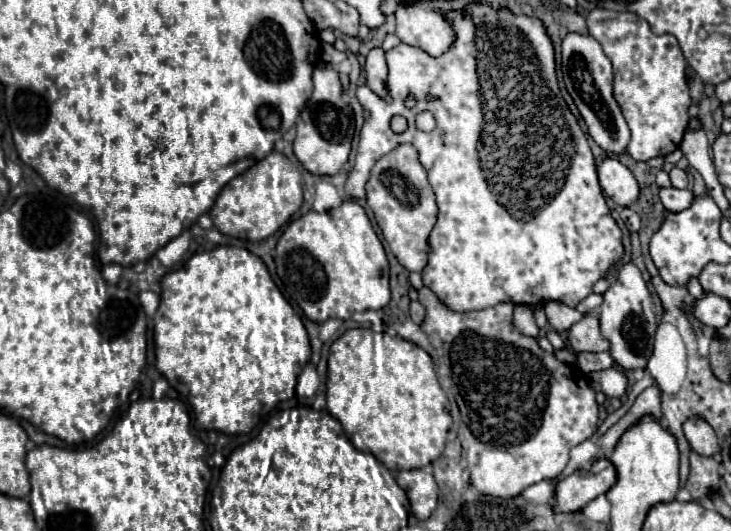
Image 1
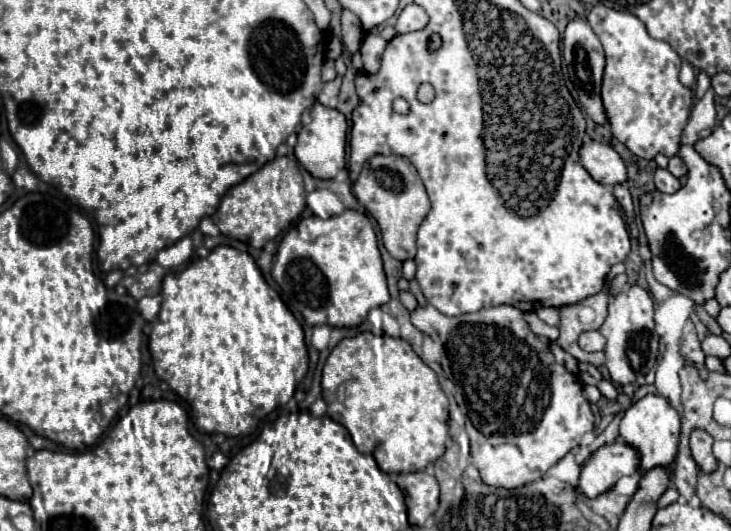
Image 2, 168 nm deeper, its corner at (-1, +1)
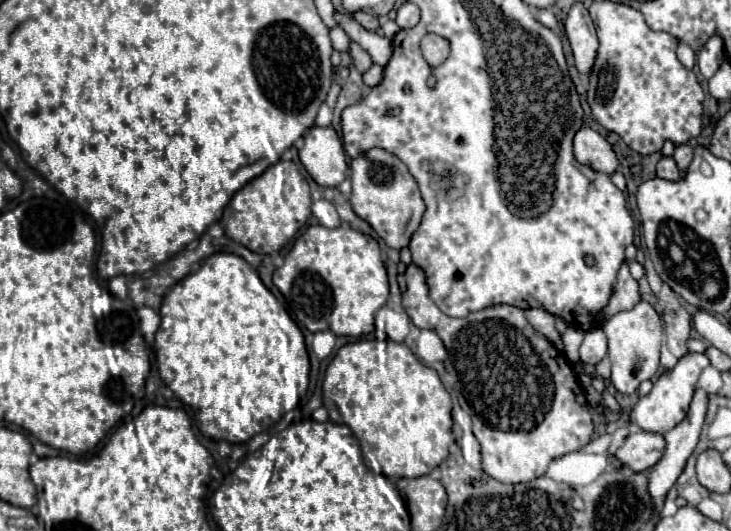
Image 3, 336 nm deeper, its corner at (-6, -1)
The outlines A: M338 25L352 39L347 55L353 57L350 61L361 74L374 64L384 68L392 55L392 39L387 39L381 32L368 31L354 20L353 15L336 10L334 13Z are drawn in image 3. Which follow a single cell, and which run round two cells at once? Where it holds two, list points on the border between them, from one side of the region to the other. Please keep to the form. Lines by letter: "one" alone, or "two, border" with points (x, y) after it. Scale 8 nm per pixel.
A: two, border (352, 41), (354, 40), (368, 54), (373, 64)

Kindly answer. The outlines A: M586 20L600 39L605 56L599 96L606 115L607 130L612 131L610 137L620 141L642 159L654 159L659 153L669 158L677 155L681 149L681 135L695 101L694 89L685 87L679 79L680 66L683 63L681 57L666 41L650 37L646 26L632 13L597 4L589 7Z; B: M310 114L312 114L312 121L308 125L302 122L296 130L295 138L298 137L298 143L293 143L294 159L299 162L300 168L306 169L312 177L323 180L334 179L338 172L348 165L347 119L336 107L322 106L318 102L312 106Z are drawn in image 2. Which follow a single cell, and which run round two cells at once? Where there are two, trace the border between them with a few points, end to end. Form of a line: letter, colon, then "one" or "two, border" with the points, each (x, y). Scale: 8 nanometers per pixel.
A: one
B: one

